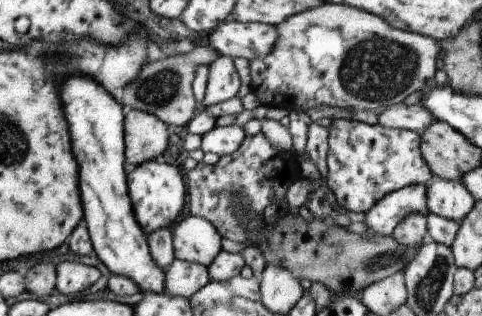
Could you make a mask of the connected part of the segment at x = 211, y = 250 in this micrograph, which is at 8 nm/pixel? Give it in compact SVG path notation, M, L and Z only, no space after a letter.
M190 214L186 215L173 227L171 241L174 259L196 263L203 265L203 267L209 267L211 260L221 251L221 237L215 227L206 219Z

